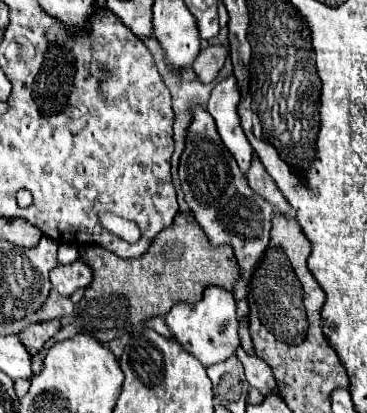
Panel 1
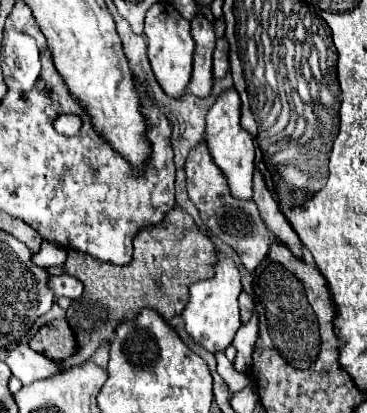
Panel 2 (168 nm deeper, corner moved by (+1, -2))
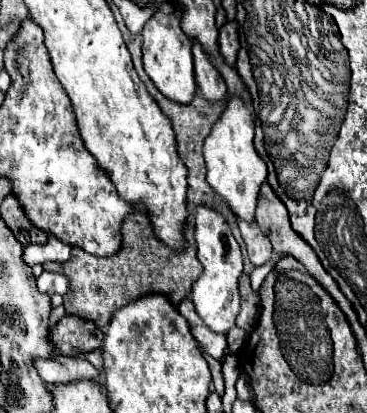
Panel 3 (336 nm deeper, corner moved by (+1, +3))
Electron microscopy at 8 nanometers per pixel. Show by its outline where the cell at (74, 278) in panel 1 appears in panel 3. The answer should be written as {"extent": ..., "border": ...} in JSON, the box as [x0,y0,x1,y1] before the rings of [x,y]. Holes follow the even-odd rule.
{"extent":[38,273,70,295],"border":[[[42,273],[40,277],[38,277],[38,291],[42,291],[42,293],[48,293],[48,295],[52,295],[52,293],[68,293],[70,291],[70,279],[66,277],[66,275],[60,275],[60,273]]]}

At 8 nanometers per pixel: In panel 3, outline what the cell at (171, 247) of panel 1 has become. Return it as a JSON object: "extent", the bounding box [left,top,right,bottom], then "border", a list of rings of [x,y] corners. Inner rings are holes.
{"extent":[44,211,202,329],"border":[[[134,211],[122,225],[124,245],[118,255],[96,257],[80,247],[72,247],[72,257],[66,263],[44,263],[44,271],[58,271],[68,275],[72,287],[64,295],[64,307],[68,315],[96,323],[98,329],[106,329],[112,313],[130,301],[160,293],[172,299],[172,305],[178,307],[182,299],[188,297],[192,283],[202,275],[202,263],[196,257],[196,239],[194,225],[188,223],[184,231],[184,247],[174,251],[154,235],[154,227],[148,211]]]}

